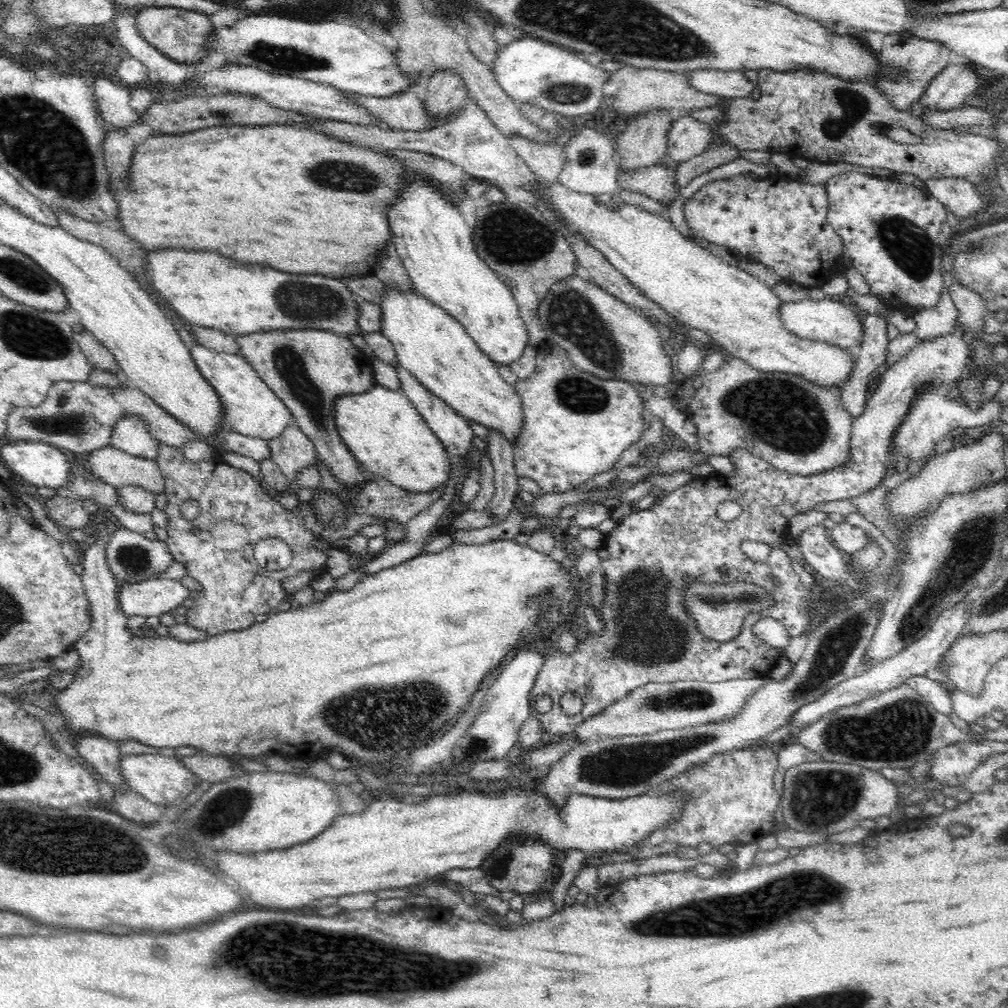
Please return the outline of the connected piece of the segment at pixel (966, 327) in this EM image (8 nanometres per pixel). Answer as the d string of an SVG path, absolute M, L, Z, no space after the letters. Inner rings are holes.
M953 281L946 288L956 308L958 309L957 322L963 332L980 332L984 334L984 314L986 314L986 301L978 292L968 289L964 284Z

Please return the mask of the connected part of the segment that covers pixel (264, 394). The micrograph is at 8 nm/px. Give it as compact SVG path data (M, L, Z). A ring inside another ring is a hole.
M198 343L189 346L194 362L202 376L214 387L223 407L223 424L238 434L270 440L294 423L293 416L276 393L258 376L250 363L240 354L210 350Z

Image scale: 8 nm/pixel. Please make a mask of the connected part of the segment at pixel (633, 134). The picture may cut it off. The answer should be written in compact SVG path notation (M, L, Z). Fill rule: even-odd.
M652 109L632 117L628 122L624 134L617 140L617 160L622 171L636 171L643 167L650 167L666 163L668 151L668 132L672 128L675 117L674 112L663 109Z

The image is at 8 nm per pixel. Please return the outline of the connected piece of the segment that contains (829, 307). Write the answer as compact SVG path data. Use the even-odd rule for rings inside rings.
M826 296L822 300L804 299L798 302L781 302L779 317L786 330L798 338L814 338L851 351L861 346L864 329L852 306L844 305Z

